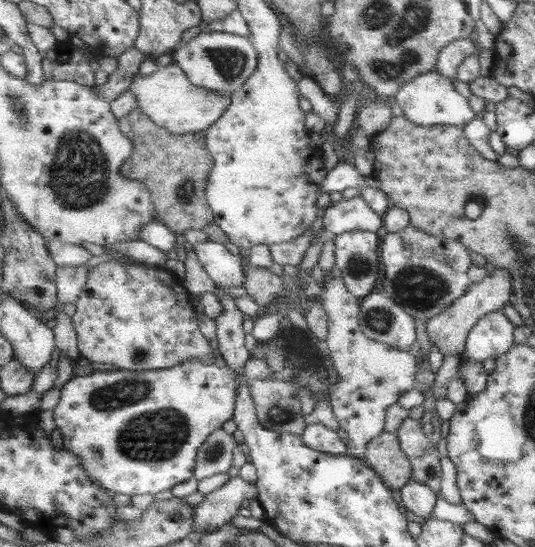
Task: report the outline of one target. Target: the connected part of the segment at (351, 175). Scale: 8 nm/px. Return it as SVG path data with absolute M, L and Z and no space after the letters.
M338 161L326 176L321 191L329 194L333 191L340 192L343 189L346 189L346 187L355 187L360 190L360 187L378 188L379 185L380 182L372 173L360 175L354 166Z

